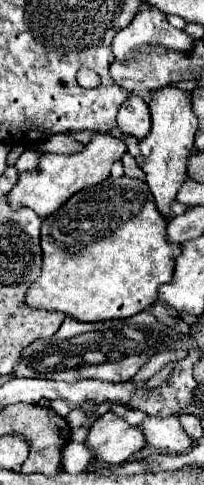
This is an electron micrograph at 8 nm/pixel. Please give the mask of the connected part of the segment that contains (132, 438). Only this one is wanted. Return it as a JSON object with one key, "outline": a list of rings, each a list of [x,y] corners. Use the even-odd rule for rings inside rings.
{"outline":[[[108,411],[92,425],[86,443],[96,451],[96,461],[120,465],[146,445],[146,437],[140,427],[130,425],[116,413]]]}

